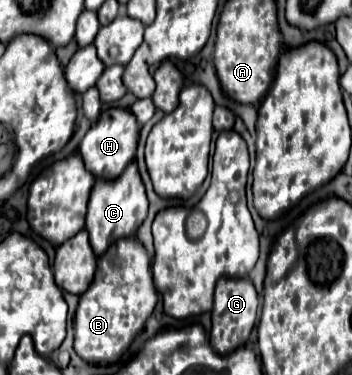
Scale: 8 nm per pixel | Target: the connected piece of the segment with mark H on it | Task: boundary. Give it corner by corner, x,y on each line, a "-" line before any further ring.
109,108
105,112
101,112
101,118
89,128
89,132
85,134
85,138
79,146
79,152
83,156
87,170
91,170
93,176
99,176
105,180
115,180
117,176
123,174
125,166
133,162
137,142
139,142
139,124
137,124
135,116
131,114
131,110

